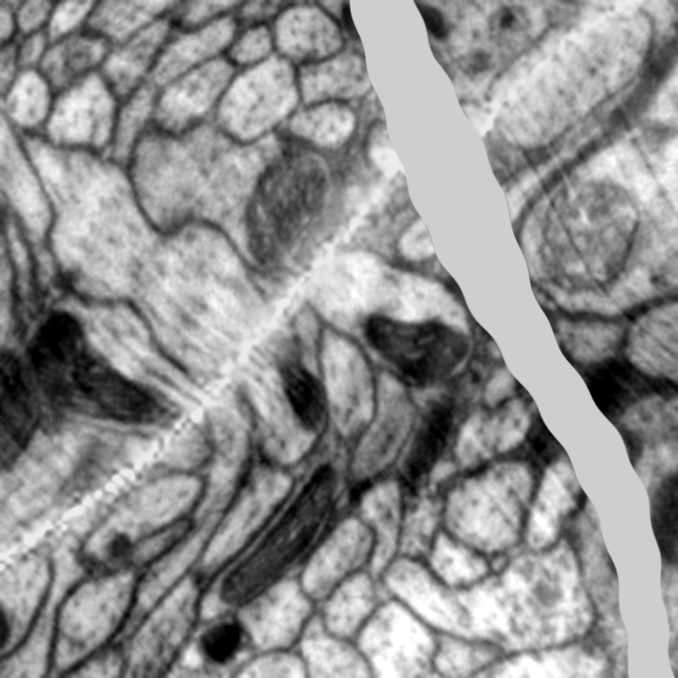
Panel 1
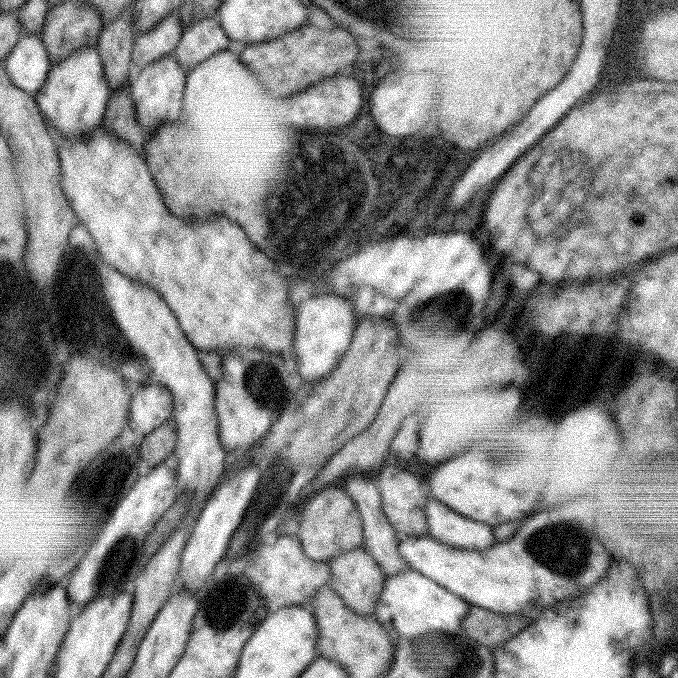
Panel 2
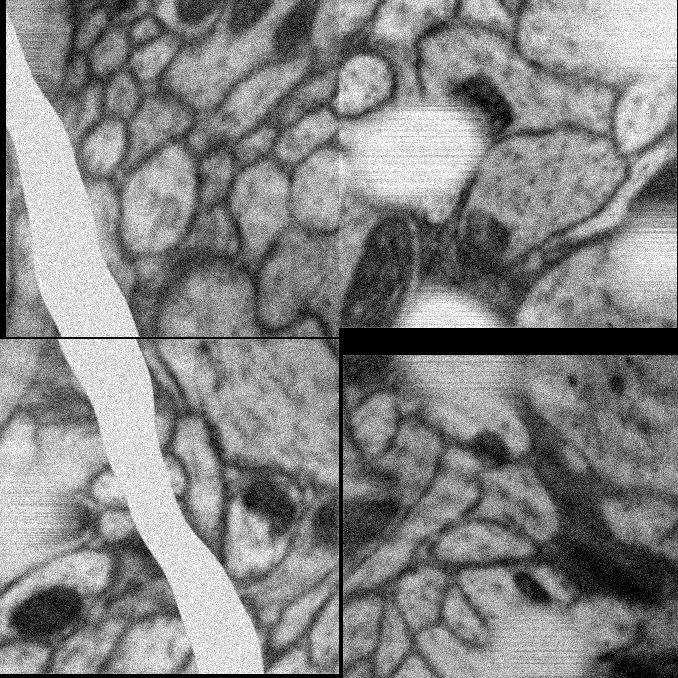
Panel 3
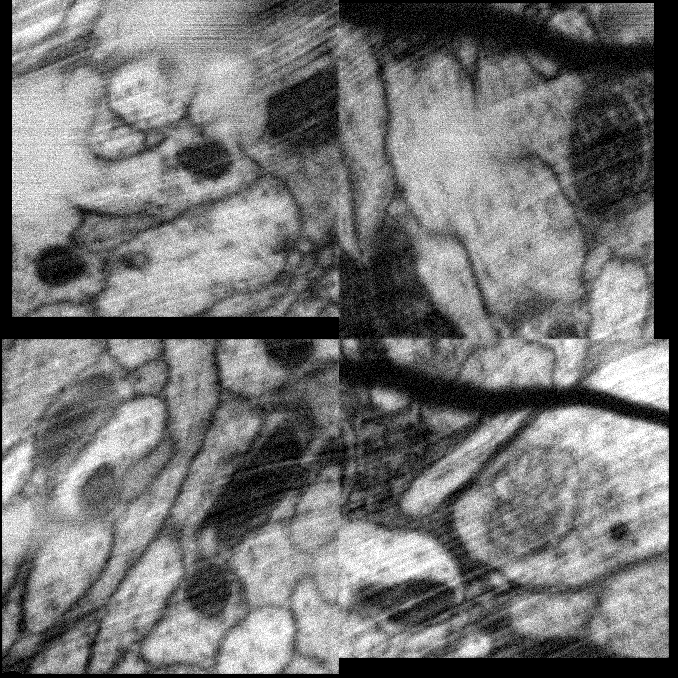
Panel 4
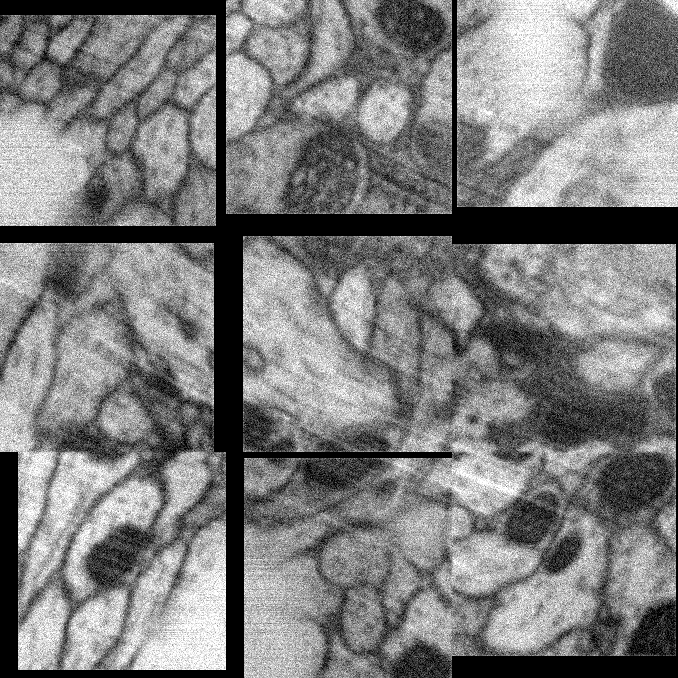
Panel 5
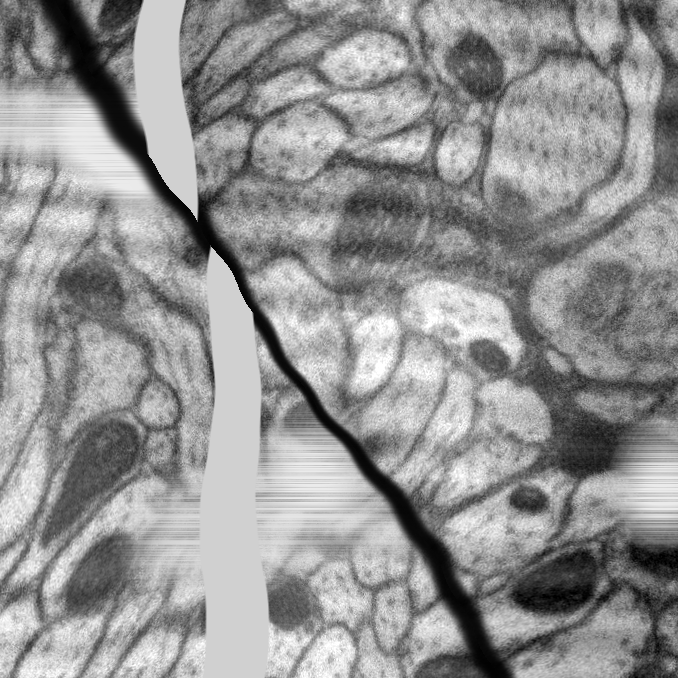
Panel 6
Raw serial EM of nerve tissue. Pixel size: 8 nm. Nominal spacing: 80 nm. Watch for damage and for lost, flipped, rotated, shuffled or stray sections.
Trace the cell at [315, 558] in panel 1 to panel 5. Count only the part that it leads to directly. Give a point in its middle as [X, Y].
[355, 557]

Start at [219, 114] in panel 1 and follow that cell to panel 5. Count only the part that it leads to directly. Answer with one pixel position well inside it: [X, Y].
[234, 96]

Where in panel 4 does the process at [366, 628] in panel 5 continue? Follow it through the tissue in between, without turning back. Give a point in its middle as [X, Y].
[336, 567]

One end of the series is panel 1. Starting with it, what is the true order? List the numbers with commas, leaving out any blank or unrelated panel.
1, 4, 2, 6, 3, 5

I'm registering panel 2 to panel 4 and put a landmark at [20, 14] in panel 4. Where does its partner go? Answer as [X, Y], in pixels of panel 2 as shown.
[329, 412]

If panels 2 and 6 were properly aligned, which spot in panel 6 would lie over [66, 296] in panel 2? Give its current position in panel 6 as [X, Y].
[68, 283]

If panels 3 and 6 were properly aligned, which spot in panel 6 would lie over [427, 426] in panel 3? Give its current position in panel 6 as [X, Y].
[437, 331]

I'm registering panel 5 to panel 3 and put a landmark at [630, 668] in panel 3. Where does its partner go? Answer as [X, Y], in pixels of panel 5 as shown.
[611, 469]

